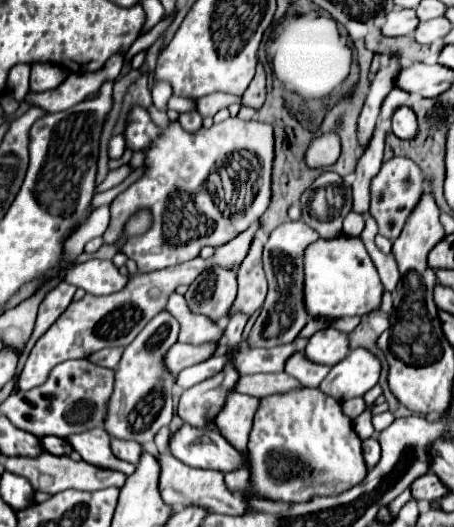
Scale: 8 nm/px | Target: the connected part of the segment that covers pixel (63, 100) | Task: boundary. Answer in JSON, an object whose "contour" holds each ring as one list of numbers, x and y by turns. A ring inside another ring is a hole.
{"contour":[[115,55,107,65,91,75,73,75,63,81,57,89,35,93,30,91,25,102,30,106,38,106,47,112,59,112,73,107,75,103,83,101,87,95,101,89,105,81,115,81,115,77,121,73,121,57]]}

